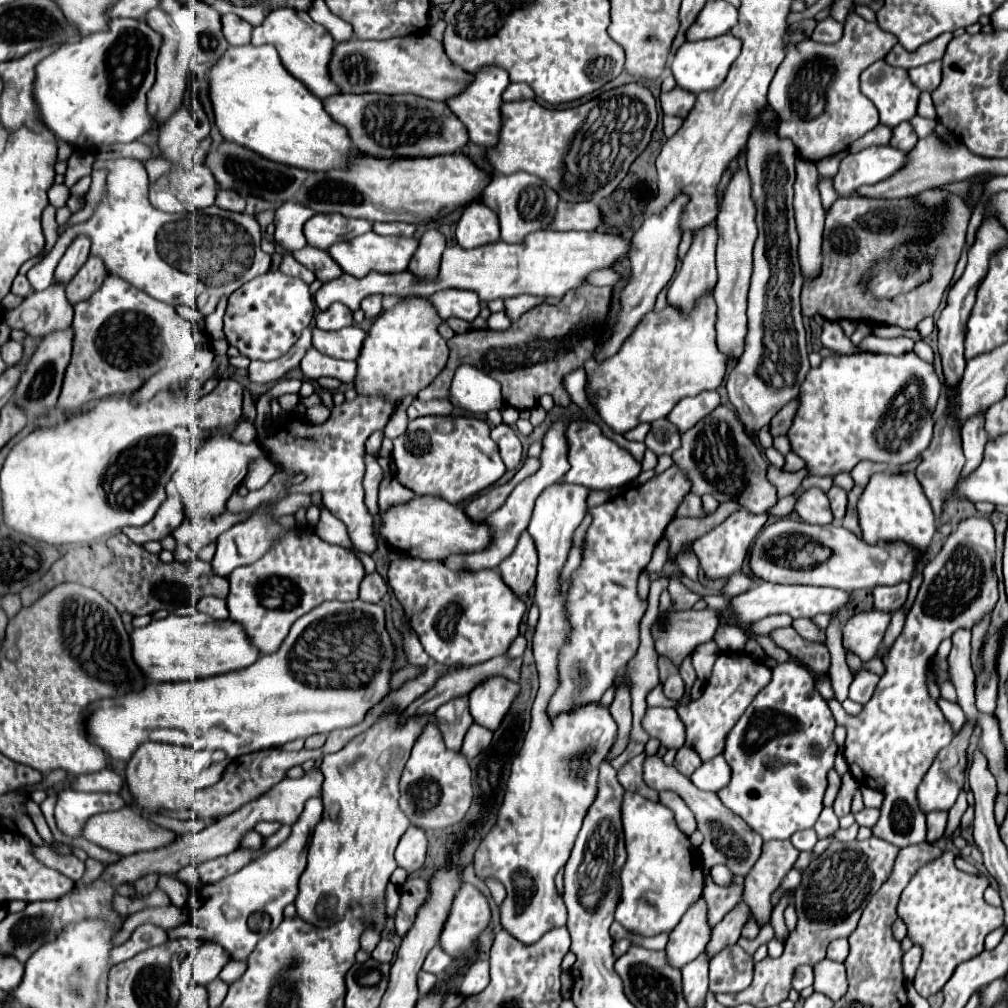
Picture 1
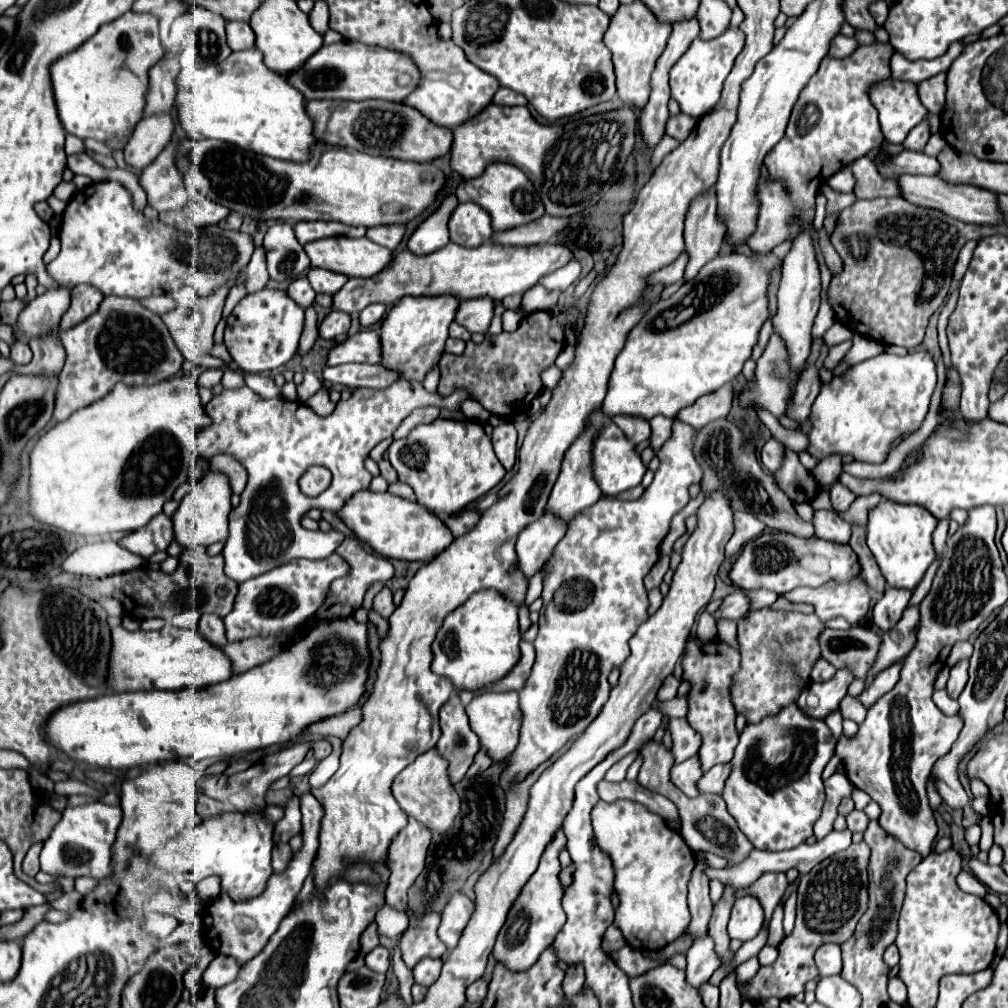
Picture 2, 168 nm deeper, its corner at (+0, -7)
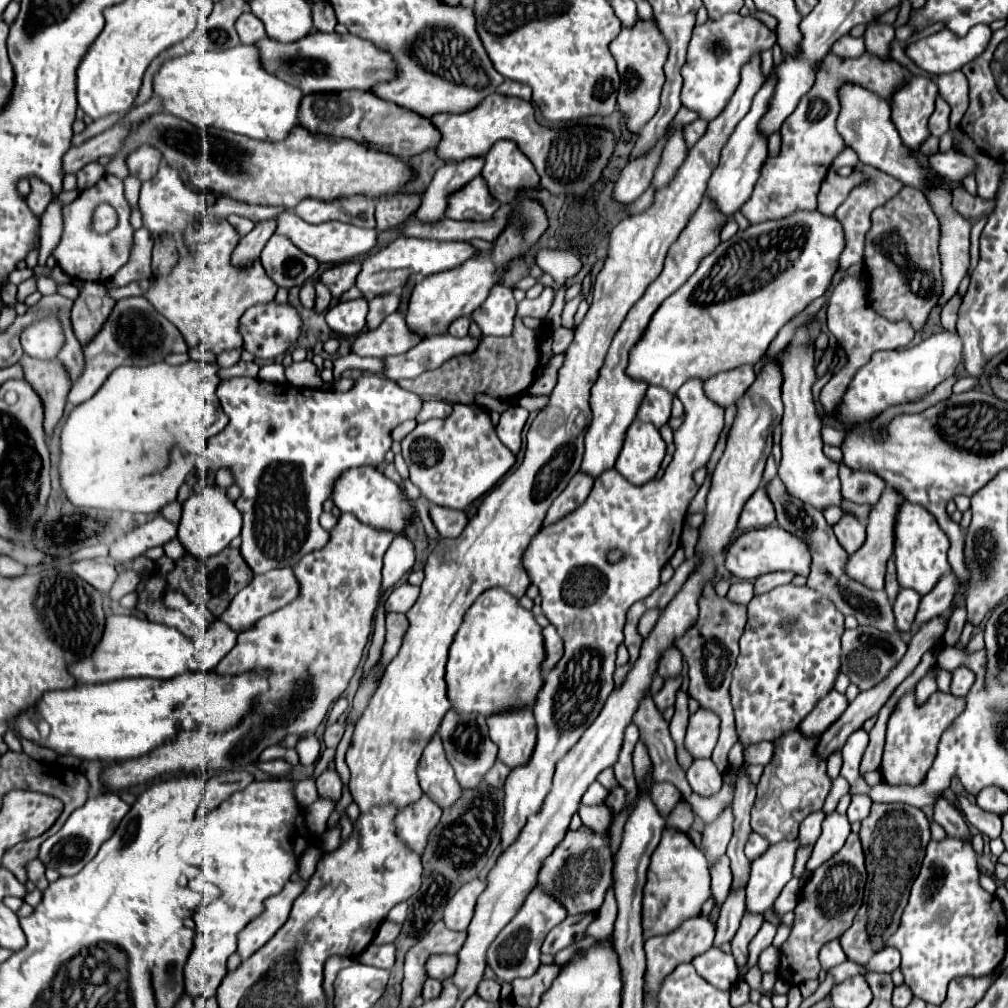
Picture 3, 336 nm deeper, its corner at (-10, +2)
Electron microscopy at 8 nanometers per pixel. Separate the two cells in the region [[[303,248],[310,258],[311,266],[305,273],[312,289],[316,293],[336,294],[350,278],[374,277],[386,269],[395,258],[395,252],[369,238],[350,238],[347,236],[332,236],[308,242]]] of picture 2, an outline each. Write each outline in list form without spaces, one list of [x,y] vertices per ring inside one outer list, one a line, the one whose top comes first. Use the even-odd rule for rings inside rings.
[[[332,236],[308,242],[303,245],[303,248],[310,258],[311,265],[331,270],[331,272],[339,272],[343,276],[348,276],[349,279],[374,277],[392,264],[395,258],[395,252],[365,237]]]
[[[313,265],[310,266],[310,269],[307,269],[305,276],[316,293],[328,295],[336,294],[338,290],[341,290],[346,285],[349,279],[348,276],[343,276],[339,272],[331,272],[331,270],[325,270]]]

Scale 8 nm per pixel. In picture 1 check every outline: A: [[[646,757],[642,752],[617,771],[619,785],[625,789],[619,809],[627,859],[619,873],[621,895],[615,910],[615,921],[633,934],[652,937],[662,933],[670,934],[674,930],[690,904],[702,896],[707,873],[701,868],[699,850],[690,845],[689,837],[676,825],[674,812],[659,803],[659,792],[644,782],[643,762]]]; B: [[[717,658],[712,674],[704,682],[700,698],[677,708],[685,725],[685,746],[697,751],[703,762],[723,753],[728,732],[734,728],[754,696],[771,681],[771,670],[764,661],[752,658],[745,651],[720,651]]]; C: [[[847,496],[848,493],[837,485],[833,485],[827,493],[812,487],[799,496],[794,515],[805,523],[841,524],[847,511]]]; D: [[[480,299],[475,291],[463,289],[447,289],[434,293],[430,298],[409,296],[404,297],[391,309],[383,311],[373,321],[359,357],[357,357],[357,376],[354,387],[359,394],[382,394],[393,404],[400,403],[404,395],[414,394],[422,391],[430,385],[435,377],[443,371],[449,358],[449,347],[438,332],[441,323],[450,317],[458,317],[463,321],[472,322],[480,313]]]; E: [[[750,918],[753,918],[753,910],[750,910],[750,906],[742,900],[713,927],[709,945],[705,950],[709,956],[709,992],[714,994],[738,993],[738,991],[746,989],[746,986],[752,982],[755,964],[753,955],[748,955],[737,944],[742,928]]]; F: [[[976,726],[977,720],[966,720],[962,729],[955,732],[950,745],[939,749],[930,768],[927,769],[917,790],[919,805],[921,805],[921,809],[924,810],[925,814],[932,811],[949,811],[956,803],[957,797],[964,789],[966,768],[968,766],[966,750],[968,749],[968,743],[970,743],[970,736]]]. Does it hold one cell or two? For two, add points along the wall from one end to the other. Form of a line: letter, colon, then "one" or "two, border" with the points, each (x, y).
A: two, border (625, 792), (628, 790), (637, 792), (650, 800), (658, 802)
B: one
C: two, border (826, 493), (825, 495), (833, 516), (833, 523)
D: two, border (429, 298), (428, 300), (443, 320)
E: two, border (736, 944), (724, 946), (709, 958)
F: one

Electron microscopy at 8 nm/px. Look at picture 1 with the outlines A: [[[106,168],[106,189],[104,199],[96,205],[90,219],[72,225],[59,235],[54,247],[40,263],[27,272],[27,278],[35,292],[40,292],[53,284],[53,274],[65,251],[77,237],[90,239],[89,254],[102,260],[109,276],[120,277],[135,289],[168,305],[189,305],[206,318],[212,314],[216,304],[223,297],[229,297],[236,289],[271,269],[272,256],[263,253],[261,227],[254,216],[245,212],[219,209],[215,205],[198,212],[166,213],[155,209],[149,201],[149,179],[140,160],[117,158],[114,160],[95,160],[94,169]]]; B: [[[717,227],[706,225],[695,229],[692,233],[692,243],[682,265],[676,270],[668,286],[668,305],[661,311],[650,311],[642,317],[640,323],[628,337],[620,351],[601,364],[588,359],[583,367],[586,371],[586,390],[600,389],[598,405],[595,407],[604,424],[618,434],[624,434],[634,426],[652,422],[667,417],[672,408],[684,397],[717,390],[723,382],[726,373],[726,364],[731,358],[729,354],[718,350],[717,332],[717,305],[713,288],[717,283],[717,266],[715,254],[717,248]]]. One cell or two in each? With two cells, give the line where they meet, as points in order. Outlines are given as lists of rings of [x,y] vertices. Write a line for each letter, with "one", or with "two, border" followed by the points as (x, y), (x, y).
A: one
B: two, border (711, 289), (706, 290), (689, 309), (679, 308), (674, 304), (668, 303)

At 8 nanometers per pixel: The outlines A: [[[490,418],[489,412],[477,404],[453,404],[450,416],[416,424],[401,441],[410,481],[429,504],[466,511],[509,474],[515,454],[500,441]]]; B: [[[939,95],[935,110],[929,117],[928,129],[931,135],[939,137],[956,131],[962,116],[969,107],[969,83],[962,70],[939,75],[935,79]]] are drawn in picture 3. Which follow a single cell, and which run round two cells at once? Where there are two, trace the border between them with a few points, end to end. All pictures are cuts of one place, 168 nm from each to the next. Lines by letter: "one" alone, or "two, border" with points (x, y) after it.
A: one
B: two, border (939, 95), (945, 100), (950, 110), (948, 116), (948, 129), (950, 131)

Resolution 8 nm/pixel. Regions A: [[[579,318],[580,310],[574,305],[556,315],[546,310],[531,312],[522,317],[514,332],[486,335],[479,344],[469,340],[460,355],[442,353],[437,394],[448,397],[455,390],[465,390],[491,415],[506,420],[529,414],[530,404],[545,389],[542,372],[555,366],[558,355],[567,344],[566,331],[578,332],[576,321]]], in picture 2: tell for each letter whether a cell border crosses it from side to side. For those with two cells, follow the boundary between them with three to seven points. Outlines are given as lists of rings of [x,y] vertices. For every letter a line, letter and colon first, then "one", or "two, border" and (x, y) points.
A: one

